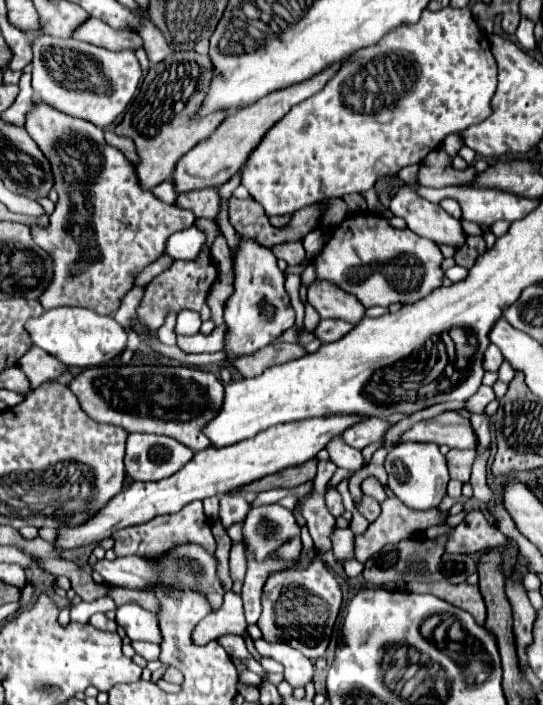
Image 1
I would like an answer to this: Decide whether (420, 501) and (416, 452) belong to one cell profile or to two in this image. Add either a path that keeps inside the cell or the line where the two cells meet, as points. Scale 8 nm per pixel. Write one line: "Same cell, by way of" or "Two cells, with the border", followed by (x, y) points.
Same cell, by way of (422, 476)

